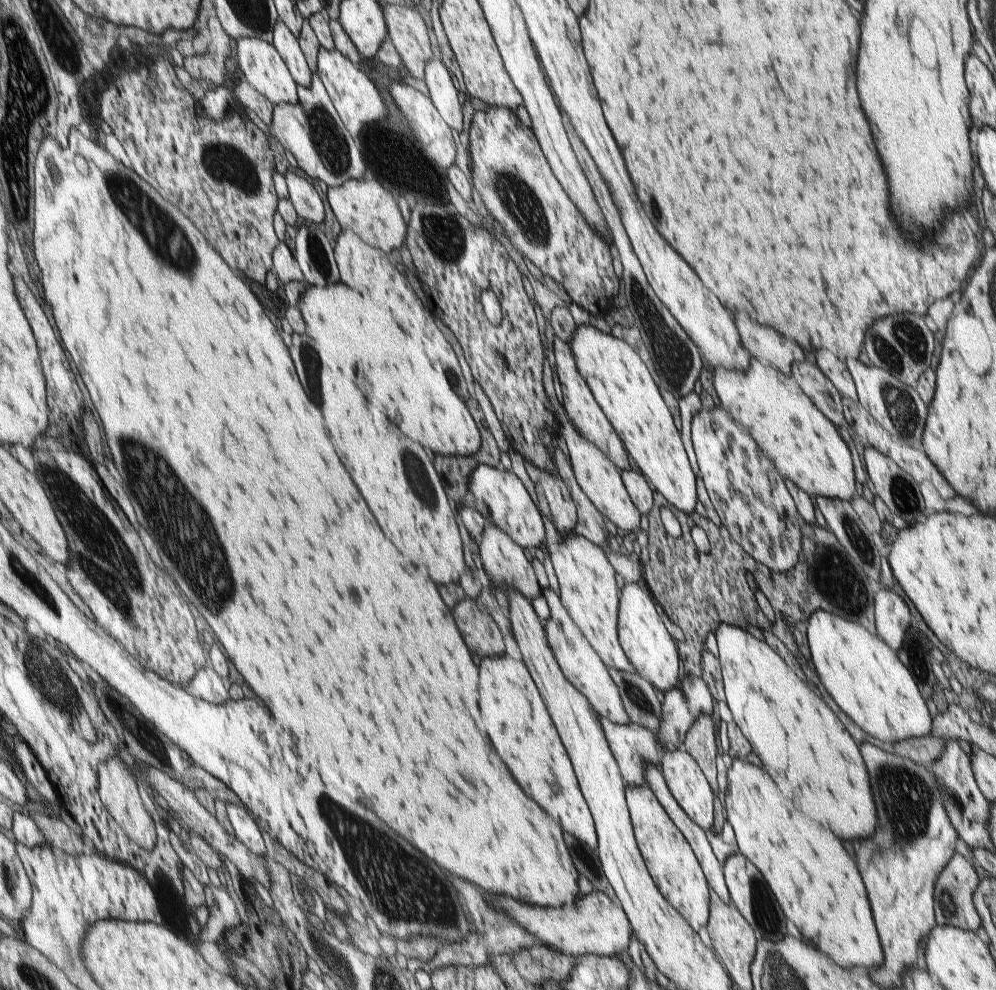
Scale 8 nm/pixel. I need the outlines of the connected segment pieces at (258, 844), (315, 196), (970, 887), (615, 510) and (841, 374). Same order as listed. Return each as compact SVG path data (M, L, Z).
M233 803L226 804L228 818L236 830L237 841L247 846L247 848L260 857L265 857L267 846L263 840L263 834L257 826L257 822L253 820L252 814L247 812L241 805Z
M293 170L285 174L285 179L289 188L289 199L293 201L302 221L321 226L326 219L326 208L316 186Z
M953 854L953 858L941 869L941 872L936 876L935 884L933 885L933 908L935 908L935 920L939 926L955 927L964 931L975 930L980 926L980 917L976 913L975 904L972 902L972 897L975 895L975 886L977 886L977 874L973 872L973 868L967 864L967 860Z
M553 404L553 412L555 412L554 417L557 418L560 424L559 432L563 436L563 440L565 440L567 458L569 458L573 476L583 494L587 496L597 512L605 516L616 528L623 532L635 532L639 528L639 511L627 496L627 491L623 488L621 480L619 480L619 472L617 472L615 465L598 447L580 435L576 427L566 417L566 412L561 410L561 404Z
M817 350L815 360L817 360L816 366L818 369L841 394L841 398L845 397L853 402L858 402L854 382L843 362L839 362L837 357L827 350Z

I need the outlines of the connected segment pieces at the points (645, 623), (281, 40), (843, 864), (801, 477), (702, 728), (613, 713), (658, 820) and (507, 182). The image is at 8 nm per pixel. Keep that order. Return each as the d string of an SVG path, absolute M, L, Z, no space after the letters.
M637 583L625 585L618 598L617 638L634 671L645 682L662 693L673 689L679 676L679 656L675 644L667 634L663 622L659 620L651 596L643 588L639 588Z
M280 20L274 30L274 45L288 63L293 78L305 88L311 88L313 72L306 59L299 39L293 31Z
M735 758L726 781L726 821L734 832L738 852L761 873L785 918L838 968L879 968L884 955L879 932L873 926L871 904L843 844L829 830L811 822L795 804L781 802L779 790L757 766Z
M750 359L750 365L745 372L728 371L718 367L712 372L712 384L720 407L736 423L752 435L752 439L760 447L761 452L774 464L781 478L793 480L805 494L809 496L825 496L825 498L841 498L849 500L855 492L853 488L853 468L851 454L843 444L840 434L835 432L831 424L813 403L803 394L791 376L785 376L776 369L776 364L760 363Z
M701 713L688 728L682 749L697 763L711 790L718 792L715 764L718 745L715 743L715 734L710 714Z
M549 587L545 588L542 592L542 597L548 606L548 616L542 627L548 647L554 656L557 666L561 669L565 680L587 699L587 702L593 707L598 716L607 718L613 724L627 725L630 720L624 711L617 687L611 680L604 662L593 650L593 647L581 634L577 626L575 626L575 623L569 618L558 595L549 589Z
M645 782L639 786L629 785L627 799L634 839L653 884L661 896L677 911L677 914L685 919L693 932L700 935L702 940L707 941L709 890L707 890L705 878L701 874L701 868L691 847L665 814Z
M487 106L485 110L474 110L468 133L468 158L470 159L471 182L475 190L477 190L477 194L479 194L481 202L483 202L489 216L497 220L499 226L503 229L503 234L509 239L511 246L515 248L522 258L530 260L537 266L542 275L549 276L549 278L561 284L569 298L571 298L572 302L577 306L586 310L588 314L593 314L593 316L599 316L600 314L603 318L605 312L609 310L611 298L617 294L617 288L619 288L619 282L617 282L617 278L615 278L615 274L613 274L613 264L611 264L611 256L609 256L610 248L608 247L607 240L602 239L600 235L585 222L583 215L577 210L575 203L568 197L567 192L560 185L560 181L552 173L552 169L548 165L543 151L540 149L540 144L535 142L535 137L529 128L525 128L525 126L515 118L514 112L509 112L509 109Z

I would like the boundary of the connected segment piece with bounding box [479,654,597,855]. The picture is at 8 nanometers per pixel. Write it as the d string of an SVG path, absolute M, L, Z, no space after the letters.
M506 654L498 657L485 657L479 662L479 666L481 666L481 716L491 726L489 738L493 738L493 746L497 746L497 754L501 754L501 758L505 758L507 770L513 770L513 778L517 778L517 782L521 782L521 790L525 790L529 794L529 798L533 798L533 802L537 802L537 806L541 806L541 810L545 810L551 818L557 818L557 822L561 822L561 826L565 826L565 832L569 836L576 838L579 843L586 846L592 855L595 855L597 843L592 816L585 799L581 796L578 784L575 782L566 750L561 744L547 709L543 706L542 698L535 683L531 680L529 671L524 664Z

